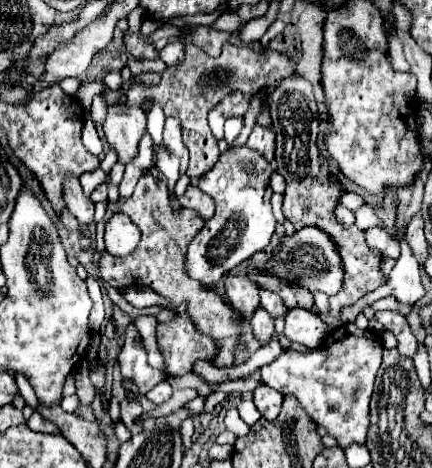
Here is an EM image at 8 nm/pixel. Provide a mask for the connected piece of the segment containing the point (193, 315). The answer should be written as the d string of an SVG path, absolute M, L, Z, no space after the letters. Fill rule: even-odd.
M152 167L146 171L132 197L126 201L118 201L116 205L108 205L108 213L96 227L96 251L98 251L98 263L100 263L100 277L114 285L116 289L128 289L128 287L150 287L158 295L166 297L174 307L180 303L188 305L188 315L194 321L196 329L202 335L208 335L218 345L218 353L212 357L214 367L230 367L234 361L234 349L238 345L238 337L242 333L242 321L236 315L236 311L230 307L228 301L224 301L216 291L210 291L202 287L198 281L192 281L184 273L184 257L188 243L196 237L196 233L202 229L204 221L190 209L184 209L182 213L172 213L170 199L168 199L168 185L166 177ZM116 213L126 213L142 231L142 239L138 247L126 255L126 257L114 257L106 251L104 233L106 221Z

